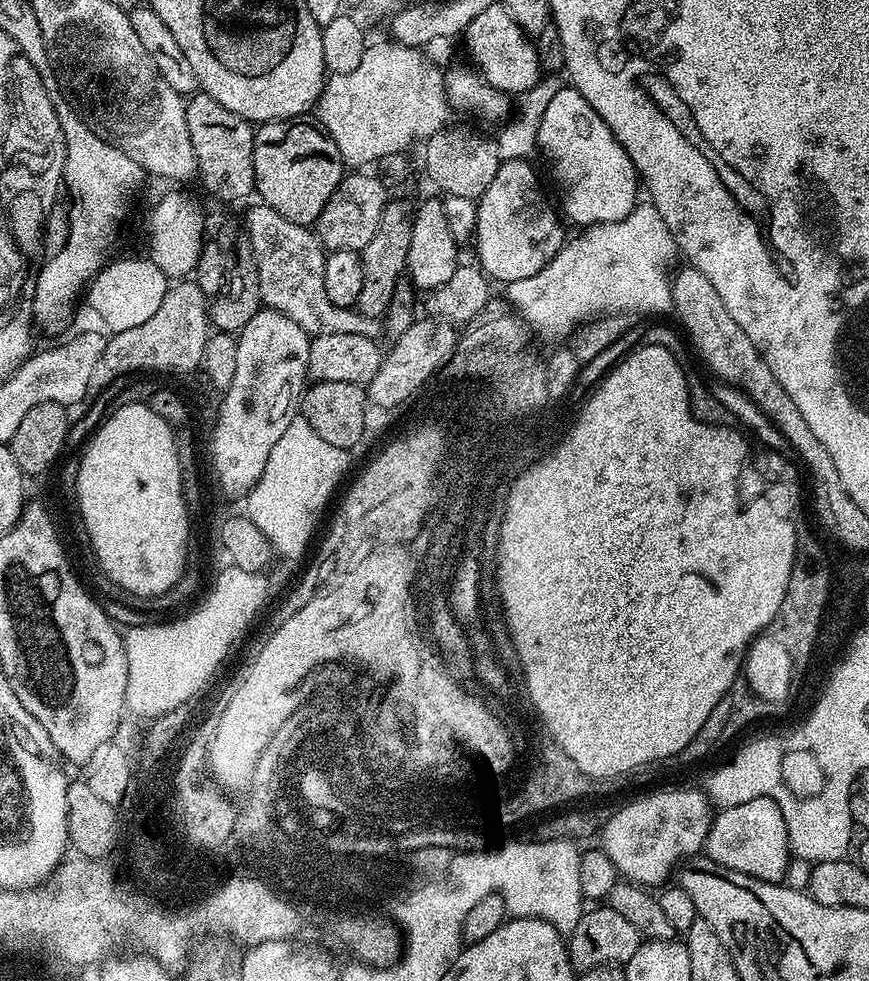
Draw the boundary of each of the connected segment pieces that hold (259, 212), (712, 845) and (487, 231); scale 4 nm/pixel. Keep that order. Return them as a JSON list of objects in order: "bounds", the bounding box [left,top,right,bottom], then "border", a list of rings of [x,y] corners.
[{"bounds":[242,202,382,341],"border":[[[262,202],[245,214],[242,227],[248,233],[252,249],[256,251],[260,299],[263,307],[273,308],[286,318],[298,322],[309,337],[322,334],[362,334],[379,341],[382,324],[375,316],[367,316],[358,310],[334,306],[326,295],[326,249],[311,227],[282,218],[278,210]]]},{"bounds":[703,796,790,884],"border":[[[768,796],[719,809],[713,815],[703,851],[709,860],[730,870],[738,870],[771,884],[781,883],[787,877],[790,863],[788,835],[782,810]]]},{"bounds":[475,159,566,286],"border":[[[527,159],[504,160],[476,206],[475,259],[485,276],[493,281],[501,280],[504,286],[518,282],[518,278],[530,278],[530,274],[538,274],[538,270],[546,267],[566,243],[565,221],[544,197],[540,180],[530,165]]]}]

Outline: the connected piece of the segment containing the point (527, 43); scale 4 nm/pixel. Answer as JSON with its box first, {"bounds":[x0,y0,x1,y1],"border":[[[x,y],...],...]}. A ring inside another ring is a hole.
{"bounds":[462,2,542,94],"border":[[[498,2],[482,10],[482,14],[470,22],[470,26],[462,33],[463,40],[468,47],[467,59],[484,77],[485,84],[509,94],[521,94],[541,80],[542,69],[535,43],[525,36],[518,22],[514,22],[514,18],[510,18],[508,11]]]}

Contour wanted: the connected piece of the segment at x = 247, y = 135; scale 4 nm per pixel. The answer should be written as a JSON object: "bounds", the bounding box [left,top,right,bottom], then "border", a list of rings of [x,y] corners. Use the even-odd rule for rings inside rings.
{"bounds":[186,90,256,200],"border":[[[200,90],[187,97],[186,130],[190,130],[190,146],[194,146],[198,180],[212,196],[220,200],[244,200],[253,195],[256,186],[254,174],[254,128],[238,114],[226,110],[222,102]]]}

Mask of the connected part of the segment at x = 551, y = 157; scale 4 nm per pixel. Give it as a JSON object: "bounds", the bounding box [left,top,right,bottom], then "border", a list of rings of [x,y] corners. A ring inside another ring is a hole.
{"bounds":[536,86,638,226],"border":[[[565,86],[544,105],[536,147],[539,155],[548,159],[564,191],[562,212],[569,221],[572,219],[579,226],[609,224],[626,218],[626,214],[636,209],[638,173],[634,162],[630,162],[630,154],[626,154],[618,138],[614,138],[610,126],[598,118],[594,106],[590,106],[576,88]]]}

